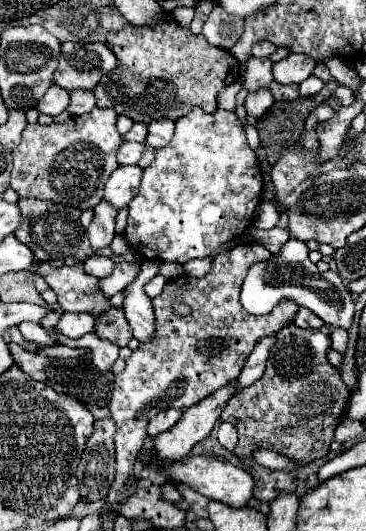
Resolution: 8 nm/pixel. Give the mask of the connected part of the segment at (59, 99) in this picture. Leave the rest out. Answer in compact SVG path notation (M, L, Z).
M50 86L44 94L44 98L38 102L38 112L58 116L60 112L64 112L68 108L68 104L70 104L70 92L62 90L60 86Z

